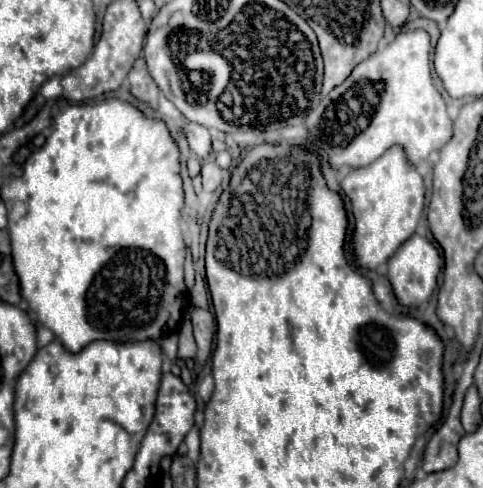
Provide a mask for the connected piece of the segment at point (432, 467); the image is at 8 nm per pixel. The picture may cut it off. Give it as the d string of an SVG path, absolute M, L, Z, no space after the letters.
M461 392L457 394L449 414L445 416L443 424L437 428L437 432L431 436L425 448L423 454L425 472L439 472L457 464L457 442L465 436L465 430L459 420L459 412L461 412L459 400L461 400Z

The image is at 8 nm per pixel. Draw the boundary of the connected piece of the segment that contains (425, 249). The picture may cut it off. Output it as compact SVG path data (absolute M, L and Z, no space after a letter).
M413 234L409 240L401 244L401 248L389 258L389 280L393 284L393 292L403 306L419 306L429 300L437 286L437 274L441 270L439 250L423 236Z

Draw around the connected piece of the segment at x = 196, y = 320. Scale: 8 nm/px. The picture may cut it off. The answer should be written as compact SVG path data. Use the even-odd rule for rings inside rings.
M195 308L191 314L191 322L193 322L193 334L197 340L197 362L205 364L205 360L211 356L211 348L213 348L213 334L215 334L215 318L209 310L201 310Z

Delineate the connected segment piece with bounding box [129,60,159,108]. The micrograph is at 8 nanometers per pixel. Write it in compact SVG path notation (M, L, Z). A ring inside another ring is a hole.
M143 60L135 62L131 74L129 74L129 84L131 84L131 92L135 98L151 104L153 108L157 108L157 96L159 96L159 88L157 84L151 80L149 72L145 70L147 66L143 64Z

